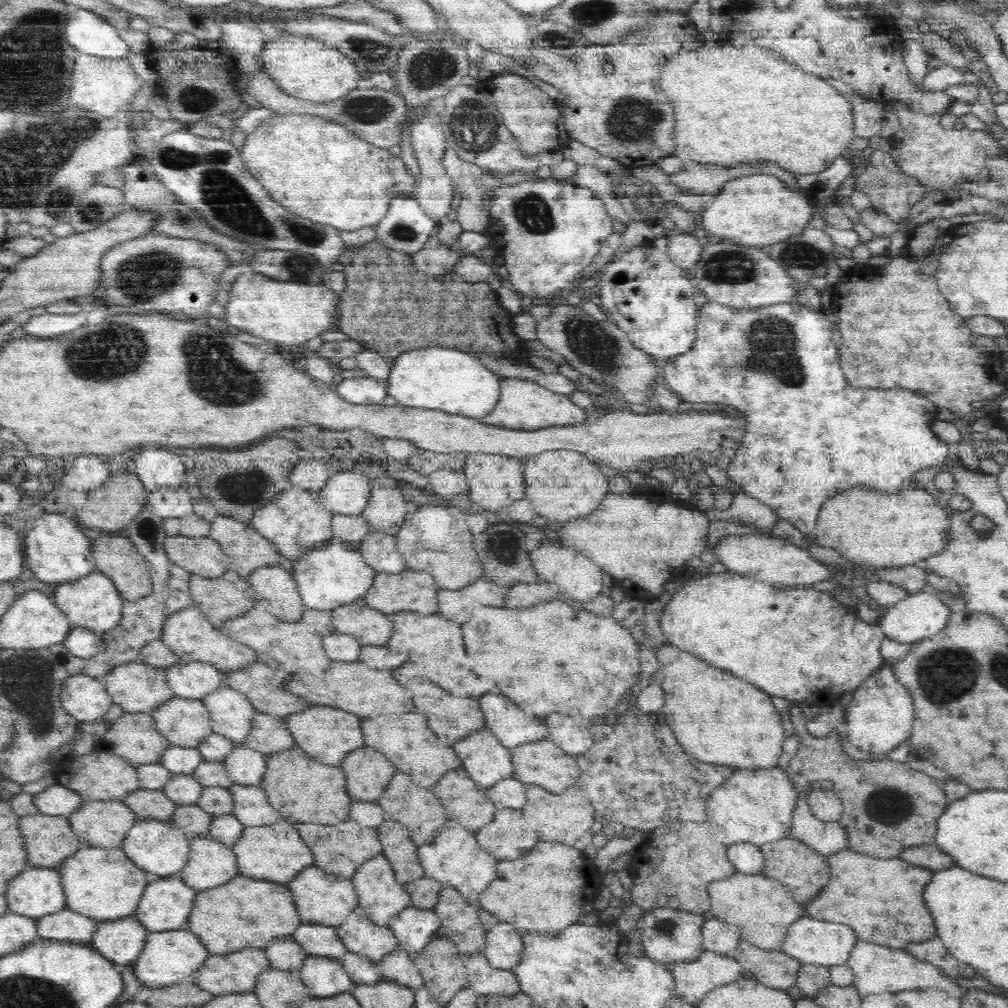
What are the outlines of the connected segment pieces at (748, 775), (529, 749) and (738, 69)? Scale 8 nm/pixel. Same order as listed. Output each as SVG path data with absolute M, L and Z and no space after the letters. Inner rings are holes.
M780 766L766 769L736 769L706 800L706 821L710 822L712 818L712 824L724 830L724 844L750 842L761 847L763 844L780 840L788 836L787 832L792 826L792 815L799 794L793 784L790 776L786 776Z
M548 738L536 742L529 742L512 749L513 776L524 784L536 784L548 792L560 794L568 787L576 784L581 778L580 767L574 756L568 756Z
M717 43L715 45L705 45L691 51L682 51L674 55L662 68L660 75L660 87L665 93L669 102L674 106L676 114L676 155L685 163L688 161L696 164L718 164L724 168L736 166L736 164L748 164L748 162L776 162L782 170L793 172L794 174L816 174L826 170L836 157L848 152L848 146L855 138L853 111L849 99L839 93L829 84L826 84L819 75L806 74L803 70L798 70L789 62L784 62L782 58L776 58L770 49L747 44L745 46L732 47Z

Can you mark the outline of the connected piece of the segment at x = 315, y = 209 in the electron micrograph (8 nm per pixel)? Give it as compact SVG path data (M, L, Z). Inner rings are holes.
M298 114L272 116L247 135L240 151L244 166L276 202L296 216L338 230L352 232L374 226L384 218L393 198L416 195L415 178L407 172L399 156L393 156L386 148L378 148L360 140L354 133L334 122L326 122L322 117Z

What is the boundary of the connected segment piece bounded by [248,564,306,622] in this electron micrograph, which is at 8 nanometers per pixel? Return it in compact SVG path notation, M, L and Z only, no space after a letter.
M276 565L257 568L248 575L248 582L252 588L266 600L270 600L274 606L280 606L278 612L280 620L296 622L300 620L306 606L302 604L302 598L298 596L296 582L293 574Z

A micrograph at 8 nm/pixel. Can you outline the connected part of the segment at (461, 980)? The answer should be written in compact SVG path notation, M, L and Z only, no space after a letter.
M435 938L426 945L420 953L412 955L412 960L419 970L422 983L433 994L437 1002L444 1006L452 997L454 997L461 989L467 988L466 974L461 969L459 959L462 954L459 953L454 942L450 942L448 938Z

